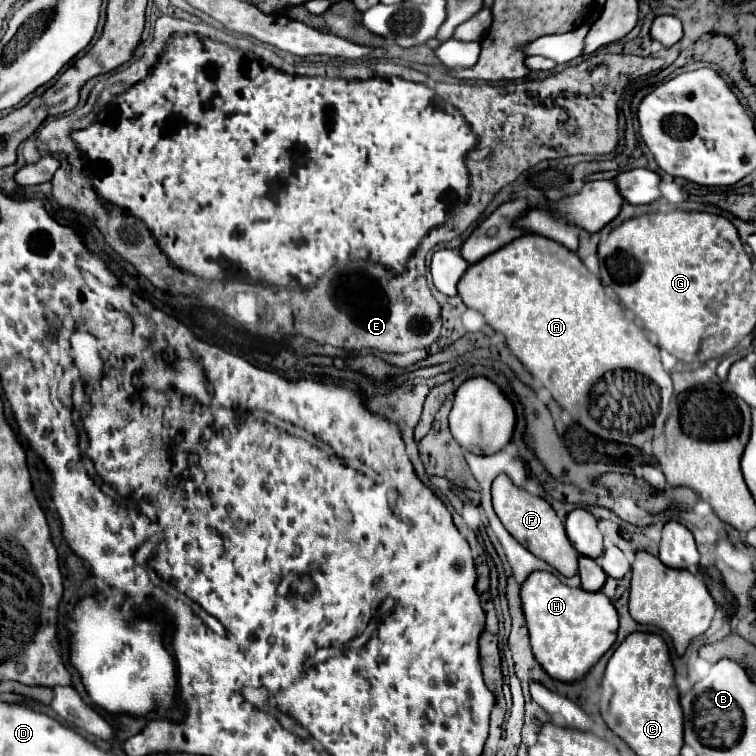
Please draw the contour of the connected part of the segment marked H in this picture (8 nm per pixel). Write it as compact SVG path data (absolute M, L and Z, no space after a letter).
M532 572L520 588L520 598L534 658L554 680L580 680L616 640L616 608L600 592L554 584L554 574Z

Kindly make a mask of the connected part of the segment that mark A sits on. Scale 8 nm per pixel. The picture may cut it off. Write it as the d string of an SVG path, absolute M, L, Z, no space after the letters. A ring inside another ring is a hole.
M520 236L496 254L468 266L458 282L458 296L468 308L478 310L494 332L506 338L510 350L532 376L540 376L538 380L552 398L588 432L604 440L642 448L664 428L672 398L672 378L660 364L660 350L626 318L622 306L606 296L598 276L588 272L576 252L542 236Z

